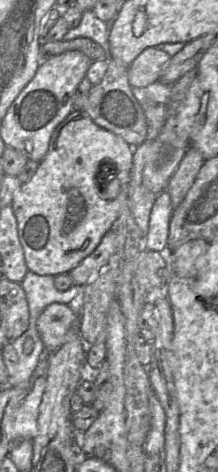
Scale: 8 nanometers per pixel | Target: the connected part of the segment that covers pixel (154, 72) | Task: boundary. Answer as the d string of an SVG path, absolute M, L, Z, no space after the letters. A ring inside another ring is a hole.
M156 47L143 50L128 68L131 87L145 87L157 82L171 56Z

